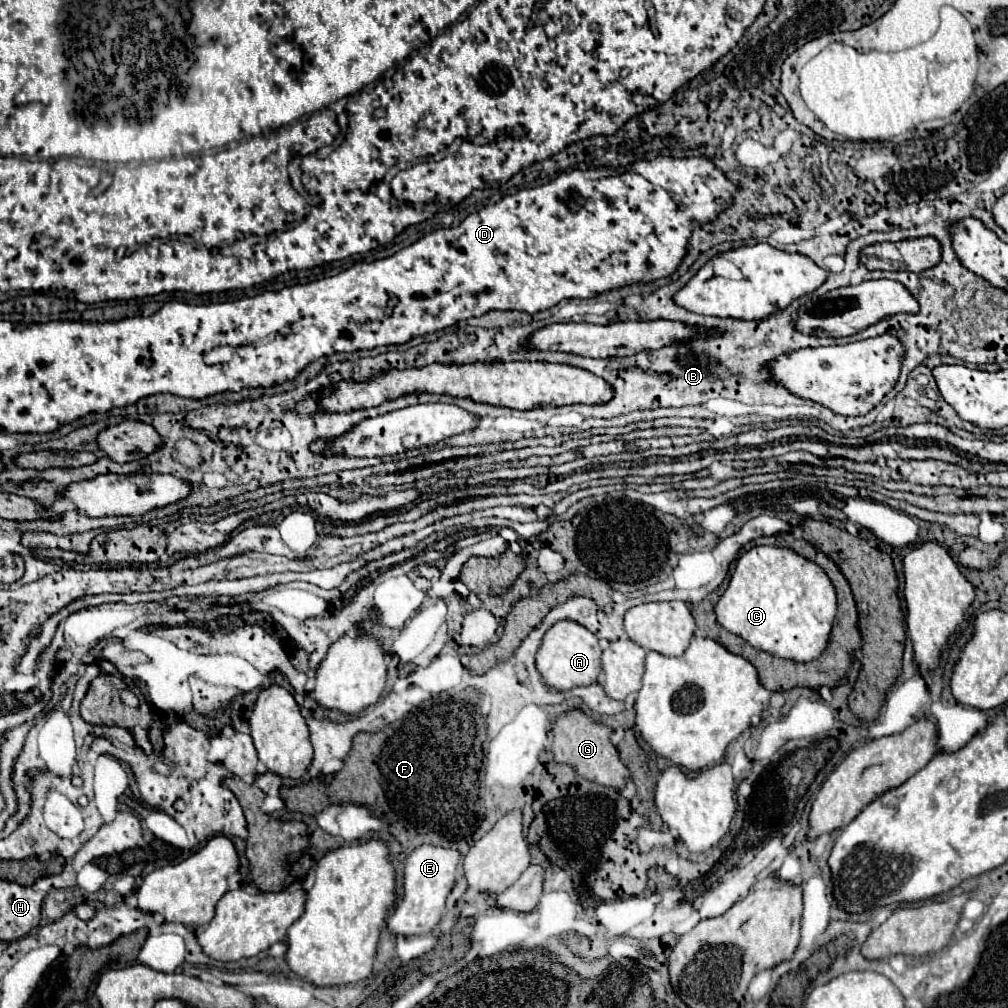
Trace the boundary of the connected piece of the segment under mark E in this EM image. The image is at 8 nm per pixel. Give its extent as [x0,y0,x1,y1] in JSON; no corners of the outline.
[387,845,461,935]

